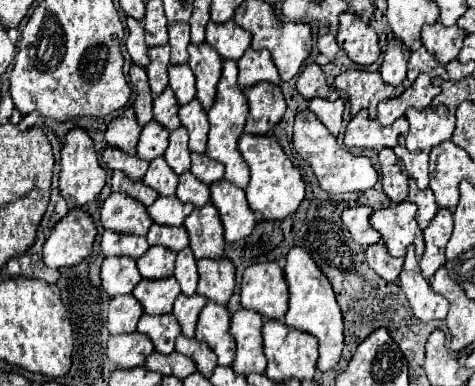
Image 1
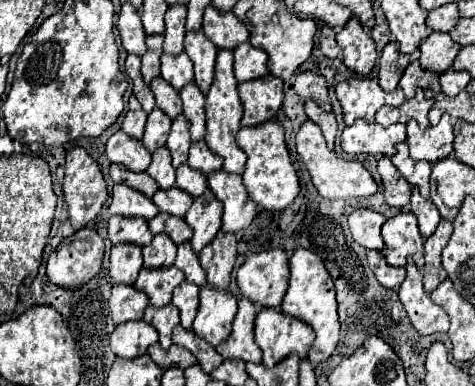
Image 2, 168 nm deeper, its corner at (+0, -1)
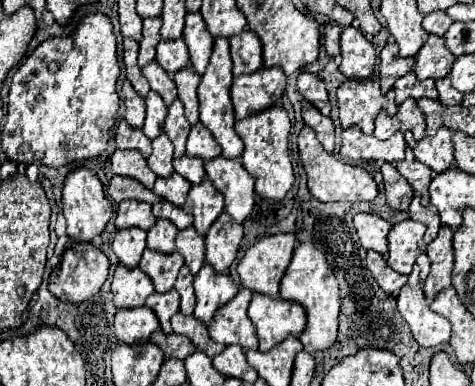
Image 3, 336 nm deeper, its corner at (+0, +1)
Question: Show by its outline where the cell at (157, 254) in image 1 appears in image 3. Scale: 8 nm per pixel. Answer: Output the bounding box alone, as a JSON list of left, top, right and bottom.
[148,219,176,253]

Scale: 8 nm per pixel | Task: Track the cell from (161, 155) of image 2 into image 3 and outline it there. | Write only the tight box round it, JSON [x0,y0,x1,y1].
[148,133,172,177]

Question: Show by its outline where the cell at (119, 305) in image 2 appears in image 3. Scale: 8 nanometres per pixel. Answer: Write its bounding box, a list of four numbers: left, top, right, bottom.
[112,265,154,309]

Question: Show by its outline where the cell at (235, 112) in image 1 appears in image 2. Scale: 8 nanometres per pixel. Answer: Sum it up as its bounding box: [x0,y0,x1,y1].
[206,51,246,175]

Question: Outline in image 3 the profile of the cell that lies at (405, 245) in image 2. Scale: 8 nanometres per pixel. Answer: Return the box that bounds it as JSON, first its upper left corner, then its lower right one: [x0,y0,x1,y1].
[388,219,426,275]

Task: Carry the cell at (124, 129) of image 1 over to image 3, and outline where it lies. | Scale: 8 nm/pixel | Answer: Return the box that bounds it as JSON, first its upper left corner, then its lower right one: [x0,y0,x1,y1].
[122,81,144,129]

